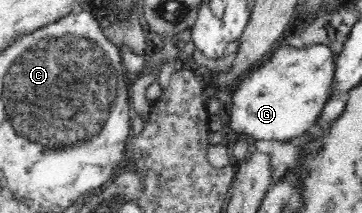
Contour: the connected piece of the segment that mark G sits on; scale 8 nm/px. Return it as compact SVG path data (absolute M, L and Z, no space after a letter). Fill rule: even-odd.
M324 43L312 46L284 46L264 62L263 67L252 72L240 83L232 97L232 127L239 135L247 135L258 142L289 140L307 132L316 125L333 99L337 98L338 54Z

